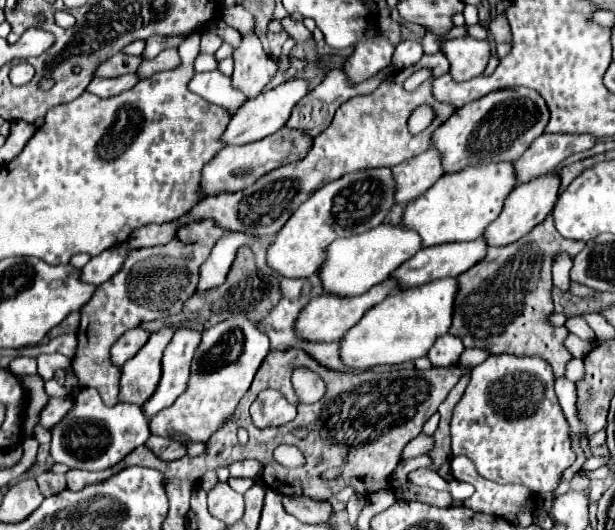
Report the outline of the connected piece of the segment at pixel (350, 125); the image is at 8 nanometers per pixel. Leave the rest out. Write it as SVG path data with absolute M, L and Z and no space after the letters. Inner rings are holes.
M444 52L424 54L418 64L404 68L400 72L394 72L372 94L356 96L356 98L350 98L348 102L344 102L336 110L332 124L322 134L318 134L314 138L312 150L300 162L280 166L280 170L272 170L272 174L266 174L264 178L260 178L260 182L252 184L246 190L208 196L200 202L200 206L192 208L184 218L178 218L176 222L168 222L168 224L160 224L160 226L142 226L140 230L134 230L132 238L130 238L132 248L168 244L176 236L178 228L182 228L190 222L200 222L200 220L208 220L208 218L212 218L222 230L244 230L246 234L256 234L258 238L274 236L288 222L292 212L302 202L306 202L316 190L320 190L324 184L338 180L342 174L364 170L364 168L398 166L400 162L418 154L418 144L420 144L420 152L428 150L432 146L434 130L438 126L442 126L456 112L456 108L452 104L438 102L432 94L432 80L436 76L442 76L448 72L450 72L450 62L448 62ZM420 68L432 68L434 76L430 80L426 80L418 90L406 92L402 88L404 80ZM424 102L432 102L432 108L436 110L436 120L432 122L432 126L428 130L420 132L420 136L412 136L406 128L408 116L412 114L412 110L416 106L420 106Z

